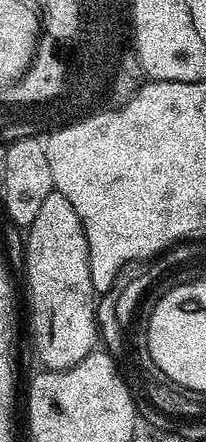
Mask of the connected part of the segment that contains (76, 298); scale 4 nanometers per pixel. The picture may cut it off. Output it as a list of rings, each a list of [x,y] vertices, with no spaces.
[[[47,194],[35,222],[27,226],[25,236],[25,288],[29,291],[29,324],[33,327],[33,348],[46,369],[61,372],[75,366],[99,344],[97,322],[98,293],[91,286],[91,266],[89,265],[89,247],[83,222],[75,214],[75,206],[63,198],[63,194]]]

